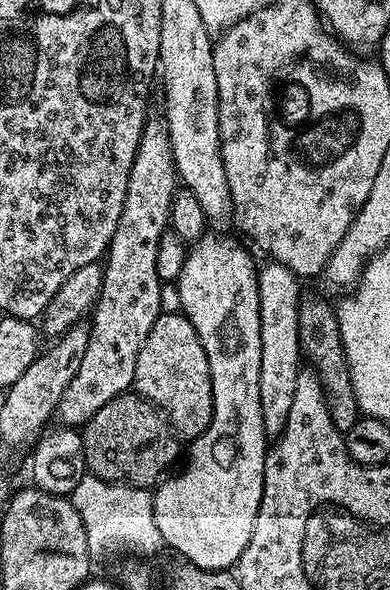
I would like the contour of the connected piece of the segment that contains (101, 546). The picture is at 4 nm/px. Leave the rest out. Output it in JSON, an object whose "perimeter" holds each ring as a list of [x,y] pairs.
{"perimeter":[[[85,473],[70,498],[84,522],[86,541],[92,556],[100,557],[111,547],[133,547],[140,557],[148,557],[144,555],[152,555],[162,547],[158,525],[154,521],[152,495],[145,488],[107,483],[104,479]]]}

